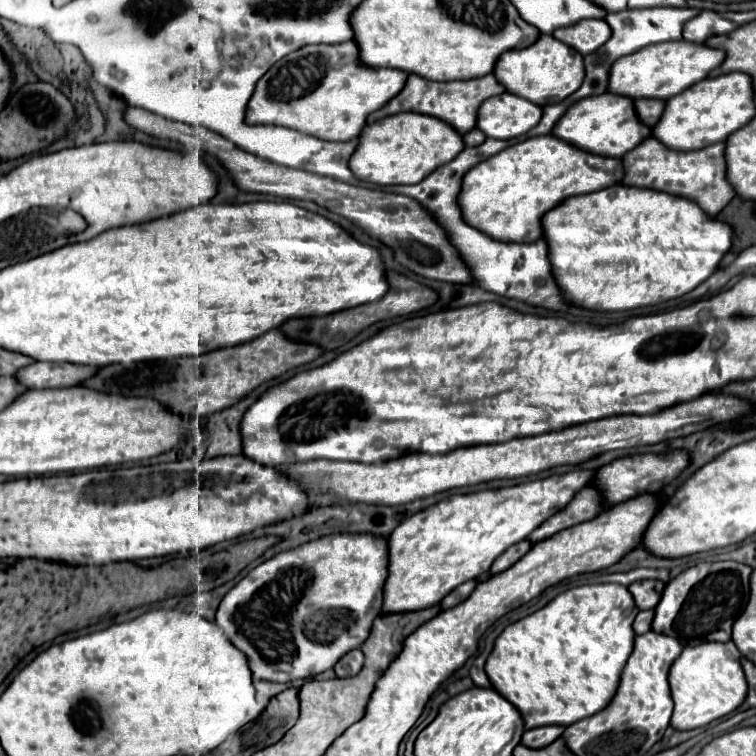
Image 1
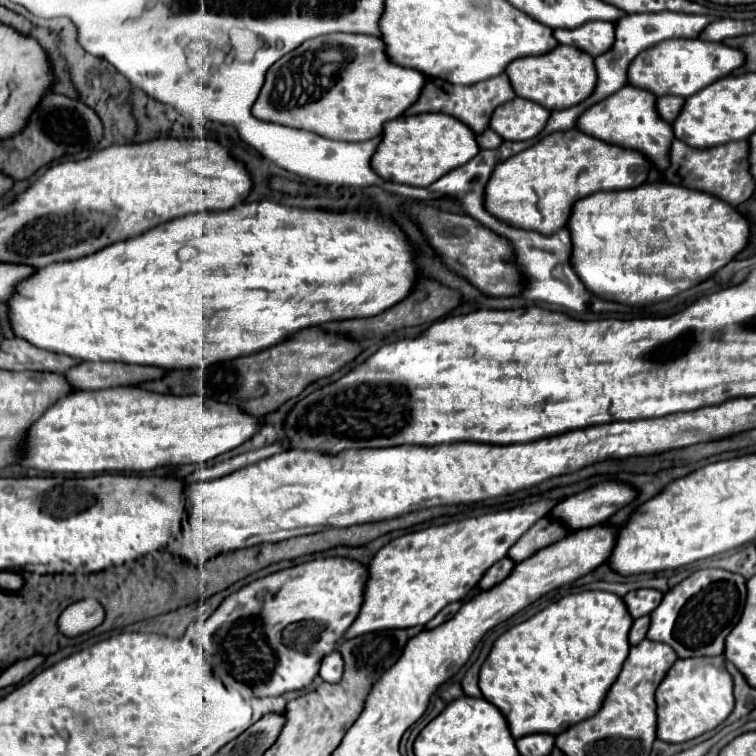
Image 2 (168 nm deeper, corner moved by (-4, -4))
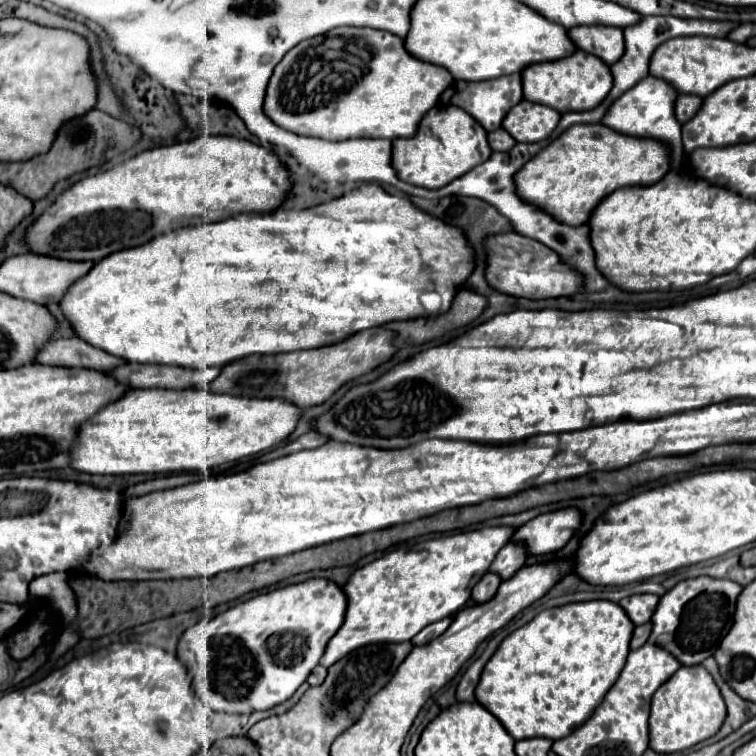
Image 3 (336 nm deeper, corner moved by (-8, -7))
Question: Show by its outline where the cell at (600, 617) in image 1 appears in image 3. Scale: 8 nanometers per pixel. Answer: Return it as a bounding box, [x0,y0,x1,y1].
[476,600,632,740]

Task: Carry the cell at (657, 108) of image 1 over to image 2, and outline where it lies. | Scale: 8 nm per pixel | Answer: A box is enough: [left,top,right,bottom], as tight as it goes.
[656,95,684,123]

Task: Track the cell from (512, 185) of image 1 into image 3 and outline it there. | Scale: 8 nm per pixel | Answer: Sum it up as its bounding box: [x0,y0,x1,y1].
[514,124,670,226]

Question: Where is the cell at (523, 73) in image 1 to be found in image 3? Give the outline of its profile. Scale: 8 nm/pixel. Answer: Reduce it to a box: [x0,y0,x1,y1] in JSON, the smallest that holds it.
[522,52,612,114]

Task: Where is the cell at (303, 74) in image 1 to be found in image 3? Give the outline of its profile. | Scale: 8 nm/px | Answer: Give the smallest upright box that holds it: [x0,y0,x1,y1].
[264,28,454,140]

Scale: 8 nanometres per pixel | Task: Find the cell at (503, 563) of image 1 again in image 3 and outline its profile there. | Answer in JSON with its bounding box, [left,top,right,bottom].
[472,574,500,604]

